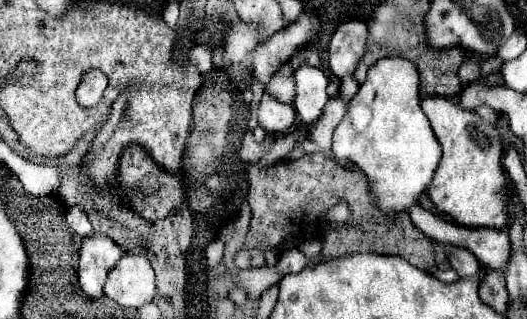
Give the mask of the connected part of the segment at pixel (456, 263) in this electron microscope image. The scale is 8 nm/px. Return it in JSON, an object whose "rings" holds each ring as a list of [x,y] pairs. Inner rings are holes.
{"rings":[[[451,246],[451,250],[449,250],[447,258],[449,258],[449,262],[451,262],[453,270],[455,270],[461,278],[471,278],[471,276],[479,274],[479,270],[481,270],[481,266],[479,266],[477,258],[475,258],[469,250],[465,250],[465,248]]]}

